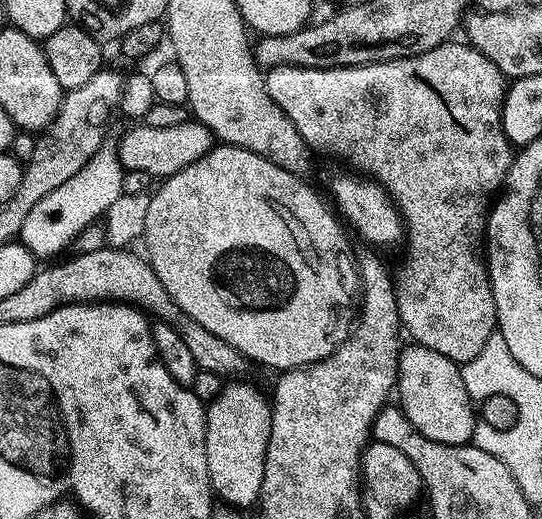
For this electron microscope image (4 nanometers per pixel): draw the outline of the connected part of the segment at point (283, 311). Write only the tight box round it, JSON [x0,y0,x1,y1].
[144,143,360,370]

